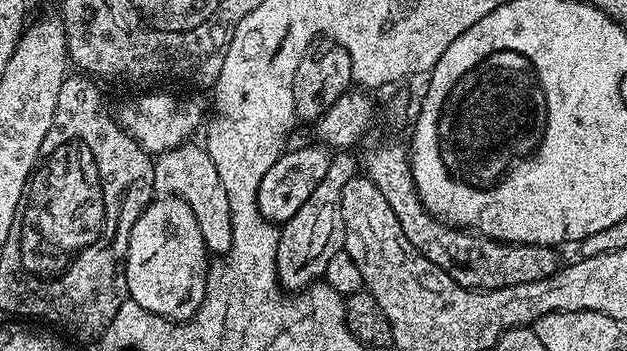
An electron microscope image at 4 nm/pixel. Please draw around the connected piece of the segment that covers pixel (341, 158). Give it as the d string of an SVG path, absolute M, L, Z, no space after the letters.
M350 154L331 155L328 174L302 204L292 218L283 223L278 235L276 268L279 284L285 291L301 291L319 281L326 273L332 255L343 251L346 242L346 227L342 214L344 186L353 176L359 175L360 164Z

